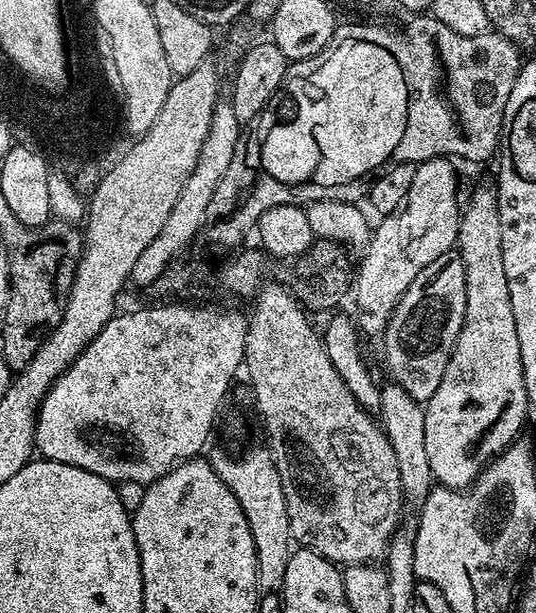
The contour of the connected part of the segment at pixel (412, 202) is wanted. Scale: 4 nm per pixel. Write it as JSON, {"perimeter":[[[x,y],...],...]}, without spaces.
{"perimeter":[[[439,157],[436,159],[429,159],[423,163],[417,164],[414,169],[414,176],[412,177],[412,189],[408,189],[408,197],[405,203],[394,211],[392,214],[385,217],[379,218],[376,226],[373,228],[372,234],[370,236],[369,243],[366,244],[364,248],[364,254],[366,256],[362,259],[361,263],[356,269],[356,278],[352,284],[352,299],[358,302],[359,315],[356,315],[356,322],[360,328],[361,334],[363,336],[369,337],[369,335],[378,335],[378,337],[385,336],[386,326],[388,321],[392,317],[392,313],[396,309],[396,305],[402,300],[402,294],[406,292],[407,289],[412,285],[412,281],[416,281],[416,277],[420,273],[420,269],[424,269],[428,265],[432,265],[432,261],[436,261],[436,257],[444,257],[444,253],[455,250],[456,244],[458,242],[458,221],[460,218],[460,201],[458,205],[458,175],[454,172],[454,167],[449,158]]]}

